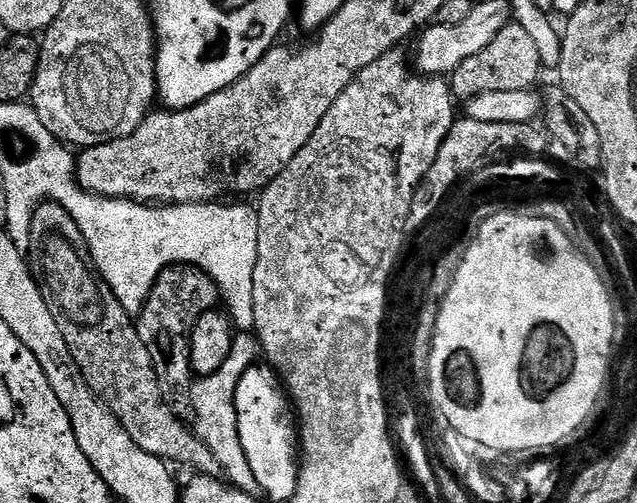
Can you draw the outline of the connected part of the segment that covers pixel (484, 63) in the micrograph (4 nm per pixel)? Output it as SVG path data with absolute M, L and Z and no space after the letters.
M510 22L506 29L502 29L502 33L498 33L498 37L494 37L494 41L490 41L490 45L486 45L486 49L482 49L482 53L474 53L474 57L458 65L458 69L450 76L450 86L457 100L467 101L482 93L506 93L514 89L527 91L535 88L540 73L542 66L533 38L522 25Z

